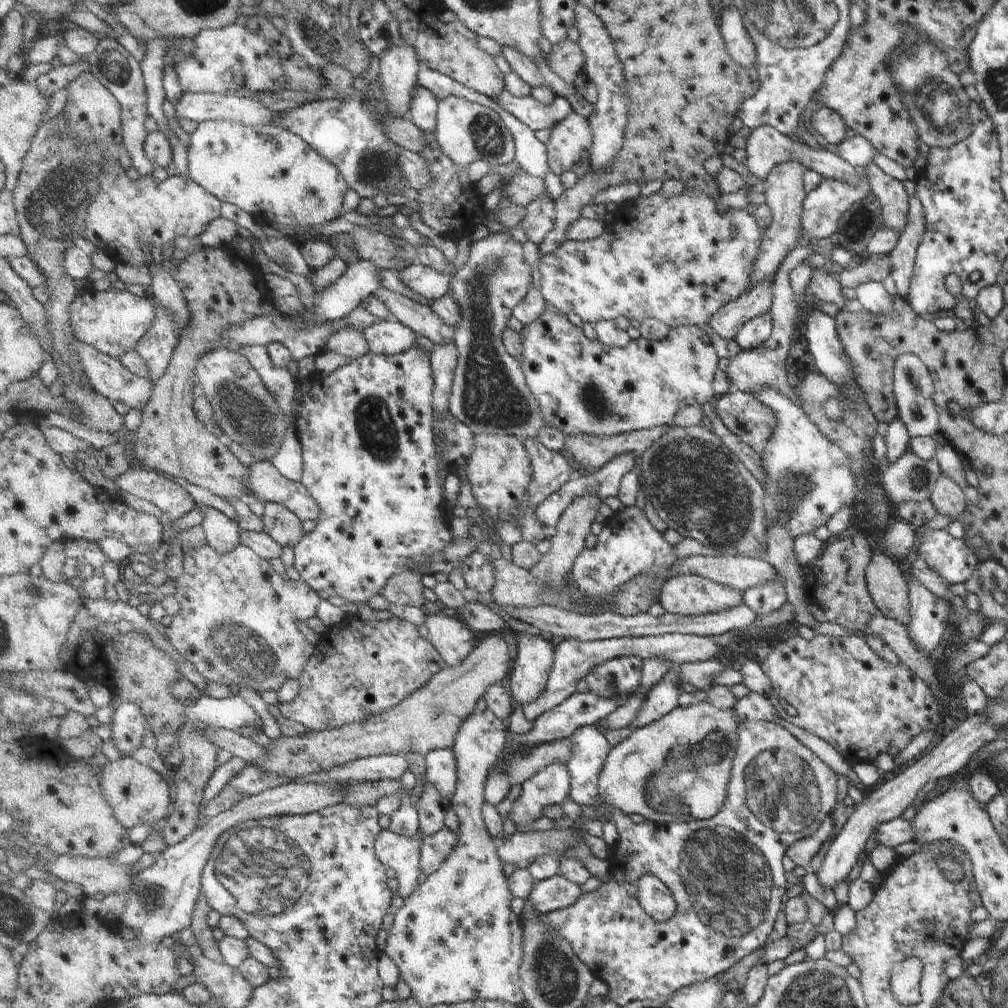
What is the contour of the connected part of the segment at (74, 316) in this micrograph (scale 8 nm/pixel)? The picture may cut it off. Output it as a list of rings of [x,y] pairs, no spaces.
[[[83,287],[70,306],[70,312],[76,338],[116,359],[127,352],[136,351],[137,344],[155,322],[155,306],[149,295],[136,296],[127,290],[115,288],[96,291],[92,287]]]

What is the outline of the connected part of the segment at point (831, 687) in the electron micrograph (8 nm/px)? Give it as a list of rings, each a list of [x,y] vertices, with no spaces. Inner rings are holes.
[[[849,632],[847,636],[831,637],[825,635],[814,635],[811,640],[806,640],[798,635],[793,635],[792,638],[787,638],[784,641],[776,643],[775,646],[766,648],[763,652],[759,653],[756,661],[761,669],[761,672],[769,678],[769,686],[771,686],[771,692],[769,696],[766,696],[773,707],[773,710],[777,711],[778,717],[783,718],[787,722],[791,722],[803,730],[807,730],[832,745],[833,750],[844,756],[848,761],[856,761],[863,759],[869,763],[875,763],[876,757],[880,753],[889,754],[893,757],[895,754],[903,750],[910,741],[917,736],[919,733],[924,731],[934,732],[935,726],[942,721],[942,716],[938,712],[938,706],[935,699],[931,696],[929,689],[919,678],[914,675],[912,670],[909,670],[905,664],[897,663],[895,666],[889,666],[889,662],[883,662],[877,654],[862,639],[860,635]]]

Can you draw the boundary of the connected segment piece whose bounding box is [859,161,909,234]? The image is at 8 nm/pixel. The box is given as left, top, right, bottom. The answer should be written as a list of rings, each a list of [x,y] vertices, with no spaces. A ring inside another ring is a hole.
[[[873,161],[859,170],[867,178],[870,192],[879,201],[885,228],[899,234],[906,223],[909,200],[901,182],[881,172]]]

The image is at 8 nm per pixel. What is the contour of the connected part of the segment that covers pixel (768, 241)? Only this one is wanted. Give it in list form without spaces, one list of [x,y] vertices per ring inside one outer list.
[[[787,160],[787,162],[775,164],[765,177],[765,180],[761,181],[763,196],[765,196],[764,203],[771,210],[771,224],[761,231],[759,252],[757,252],[757,258],[753,260],[753,278],[749,278],[750,288],[774,276],[779,264],[781,264],[781,260],[795,246],[807,244],[804,240],[801,240],[801,226],[799,226],[801,204],[805,198],[801,176],[803,176],[805,170],[807,168],[803,164],[799,164],[797,160]]]

